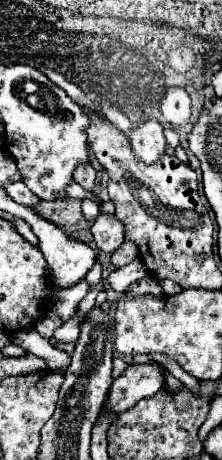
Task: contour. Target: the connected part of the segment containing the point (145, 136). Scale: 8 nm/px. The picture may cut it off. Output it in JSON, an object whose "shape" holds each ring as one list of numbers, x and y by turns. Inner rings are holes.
{"shape":[[146,118,132,128,130,144,134,148,134,154,138,158,142,158,142,162,146,162,146,164,156,162,168,146,162,126,154,118]]}

